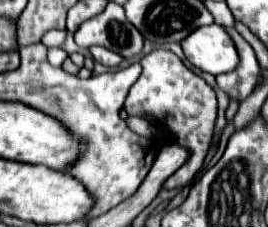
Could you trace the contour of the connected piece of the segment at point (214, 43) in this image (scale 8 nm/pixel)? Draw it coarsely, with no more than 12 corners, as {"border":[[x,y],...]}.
{"border":[[220,24],[182,42],[190,64],[208,74],[238,66],[232,38]]}

